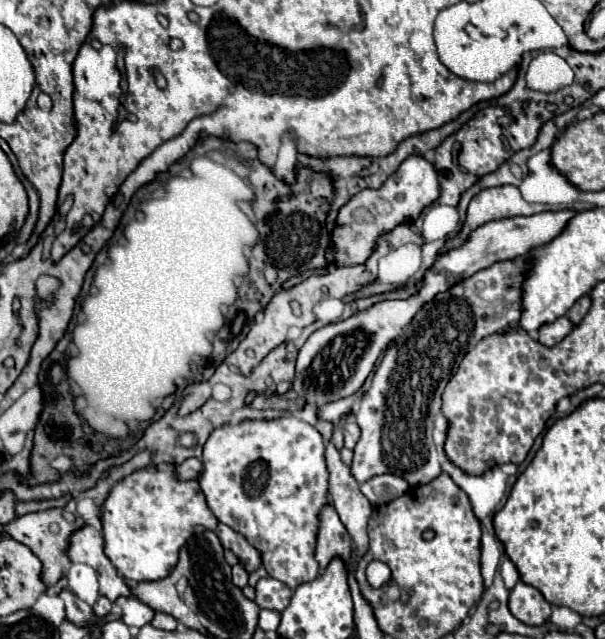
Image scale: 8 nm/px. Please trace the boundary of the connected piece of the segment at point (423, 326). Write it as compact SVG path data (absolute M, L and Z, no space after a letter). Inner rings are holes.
M524 257L506 261L506 263L496 263L456 283L446 293L436 295L434 301L430 301L416 313L406 333L400 339L396 339L396 343L384 353L372 377L370 389L364 393L360 401L360 409L356 413L356 423L360 427L360 439L354 447L350 473L358 483L368 481L372 475L394 473L394 475L408 479L412 487L418 487L418 485L430 483L432 479L436 479L436 475L442 473L436 447L432 443L432 431L434 431L434 417L436 413L440 413L444 387L454 377L454 371L458 371L456 367L460 365L462 357L472 347L476 347L478 341L482 341L484 337L492 333L502 331L504 327L520 319L520 271L524 271L524 267L526 267ZM382 441L386 441L388 445L388 463L386 463L386 451L384 451Z

